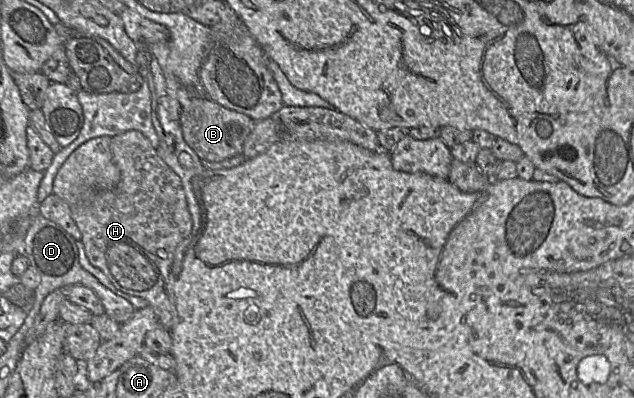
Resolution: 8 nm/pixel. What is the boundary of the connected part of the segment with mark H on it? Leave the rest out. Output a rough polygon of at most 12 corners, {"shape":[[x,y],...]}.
{"shape":[[140,131],[120,181],[71,205],[90,264],[177,321],[172,262],[193,235],[180,177]]}

